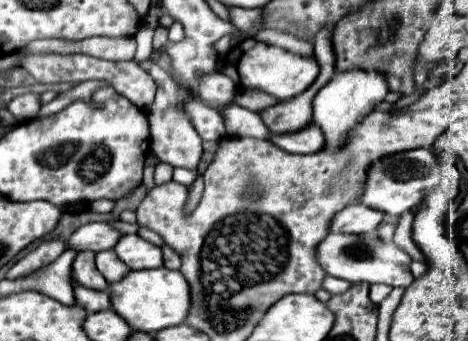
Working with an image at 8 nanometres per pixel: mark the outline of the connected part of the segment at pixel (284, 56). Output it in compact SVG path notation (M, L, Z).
M240 43L238 51L240 57L234 63L226 63L224 73L230 75L240 89L258 89L284 101L306 91L318 75L318 65L314 59L300 57L282 47L274 47L266 43Z

